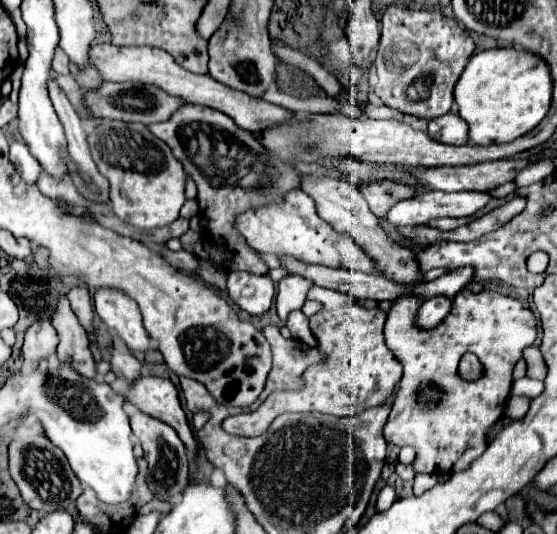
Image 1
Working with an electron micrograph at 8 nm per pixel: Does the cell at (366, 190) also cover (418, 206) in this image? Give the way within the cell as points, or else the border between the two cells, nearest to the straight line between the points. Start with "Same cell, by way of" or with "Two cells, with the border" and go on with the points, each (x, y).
Two cells, with the border (387, 225), (386, 214), (389, 212), (389, 209), (396, 202), (412, 199), (414, 195), (420, 195), (422, 190)

